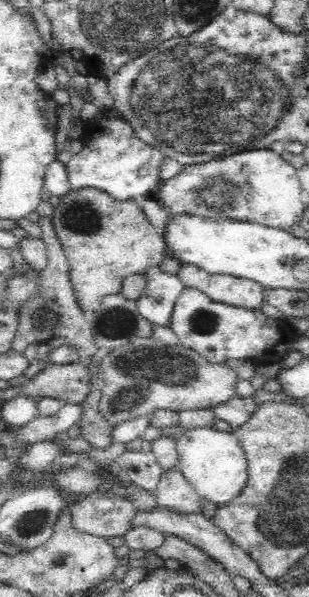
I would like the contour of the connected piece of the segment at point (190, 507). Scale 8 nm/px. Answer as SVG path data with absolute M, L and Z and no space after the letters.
M177 470L163 471L157 484L156 501L160 508L175 514L201 514L203 504L187 479Z

